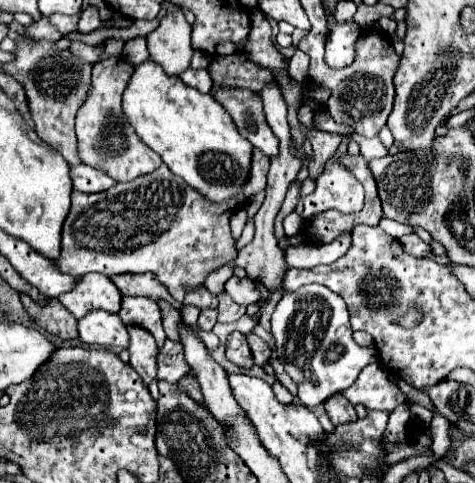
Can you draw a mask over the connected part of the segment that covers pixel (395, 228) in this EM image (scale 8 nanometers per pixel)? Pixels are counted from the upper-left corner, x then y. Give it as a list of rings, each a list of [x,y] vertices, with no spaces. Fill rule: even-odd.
[[[385,217],[379,221],[379,227],[381,227],[387,235],[393,235],[393,237],[403,237],[403,235],[413,233],[413,227],[401,225],[401,223],[397,223],[397,221],[389,221],[389,219],[385,219]]]

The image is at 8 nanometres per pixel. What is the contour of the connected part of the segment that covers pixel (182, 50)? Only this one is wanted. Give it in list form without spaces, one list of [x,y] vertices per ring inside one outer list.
[[[163,3],[169,13],[161,19],[159,27],[147,35],[149,59],[163,67],[167,75],[181,75],[191,61],[191,25],[175,3]]]

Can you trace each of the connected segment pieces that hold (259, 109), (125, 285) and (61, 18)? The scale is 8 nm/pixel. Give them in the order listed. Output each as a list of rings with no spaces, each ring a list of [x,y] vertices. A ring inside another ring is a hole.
[[[217,89],[215,99],[231,113],[239,133],[267,157],[279,155],[279,139],[265,121],[263,105],[257,93],[247,89]]]
[[[115,275],[111,277],[111,281],[117,285],[117,289],[123,295],[143,295],[149,299],[163,299],[173,303],[175,309],[179,309],[181,305],[175,303],[175,299],[167,293],[167,289],[163,285],[159,285],[159,281],[153,275]]]
[[[51,15],[49,21],[51,21],[61,33],[79,33],[79,29],[77,29],[79,15],[75,15],[75,17],[67,17],[67,15]]]

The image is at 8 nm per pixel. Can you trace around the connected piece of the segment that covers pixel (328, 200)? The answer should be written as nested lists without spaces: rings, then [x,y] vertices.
[[[353,135],[343,137],[343,145],[329,159],[323,175],[317,179],[317,189],[299,201],[295,211],[303,219],[309,219],[327,209],[337,209],[341,213],[357,213],[363,209],[363,185],[357,179],[353,179],[353,175],[345,171],[339,163],[339,157],[347,153],[347,143],[351,137]]]

